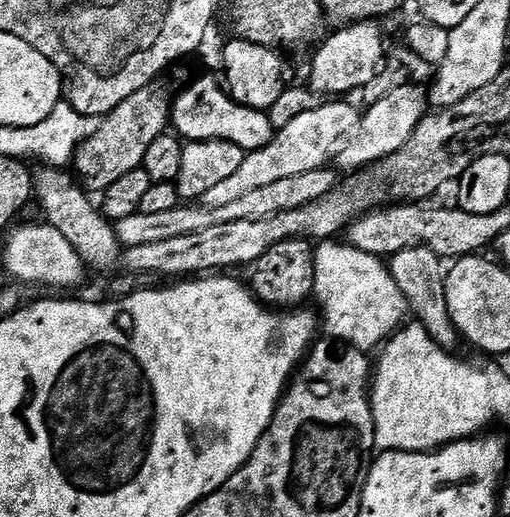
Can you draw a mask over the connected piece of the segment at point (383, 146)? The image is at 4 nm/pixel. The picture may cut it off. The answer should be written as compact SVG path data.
M409 84L390 92L390 96L378 100L378 104L367 107L363 111L354 133L337 153L334 159L335 165L341 171L344 169L356 172L361 168L371 167L382 159L390 157L394 152L398 152L402 148L402 144L406 144L406 140L410 140L414 136L418 124L426 116L427 110L424 109L429 109L429 106L430 102L426 97L425 87L423 90L420 86Z

